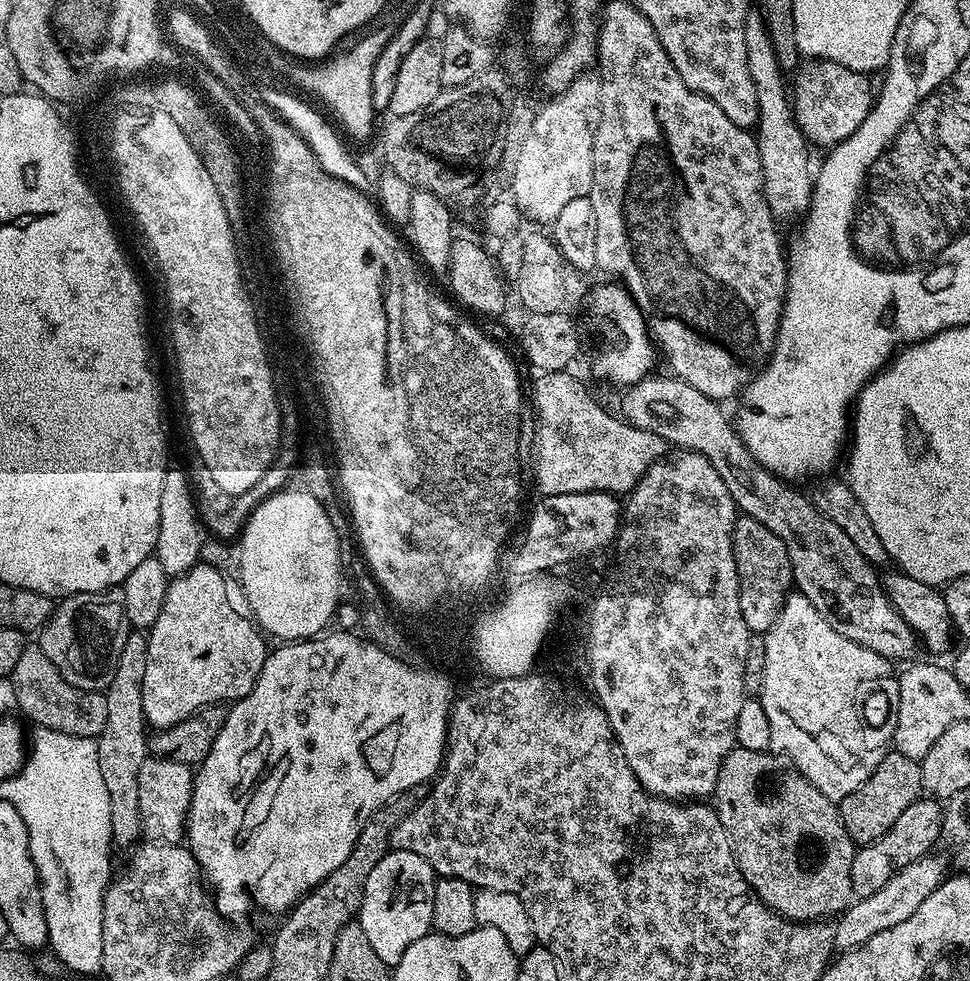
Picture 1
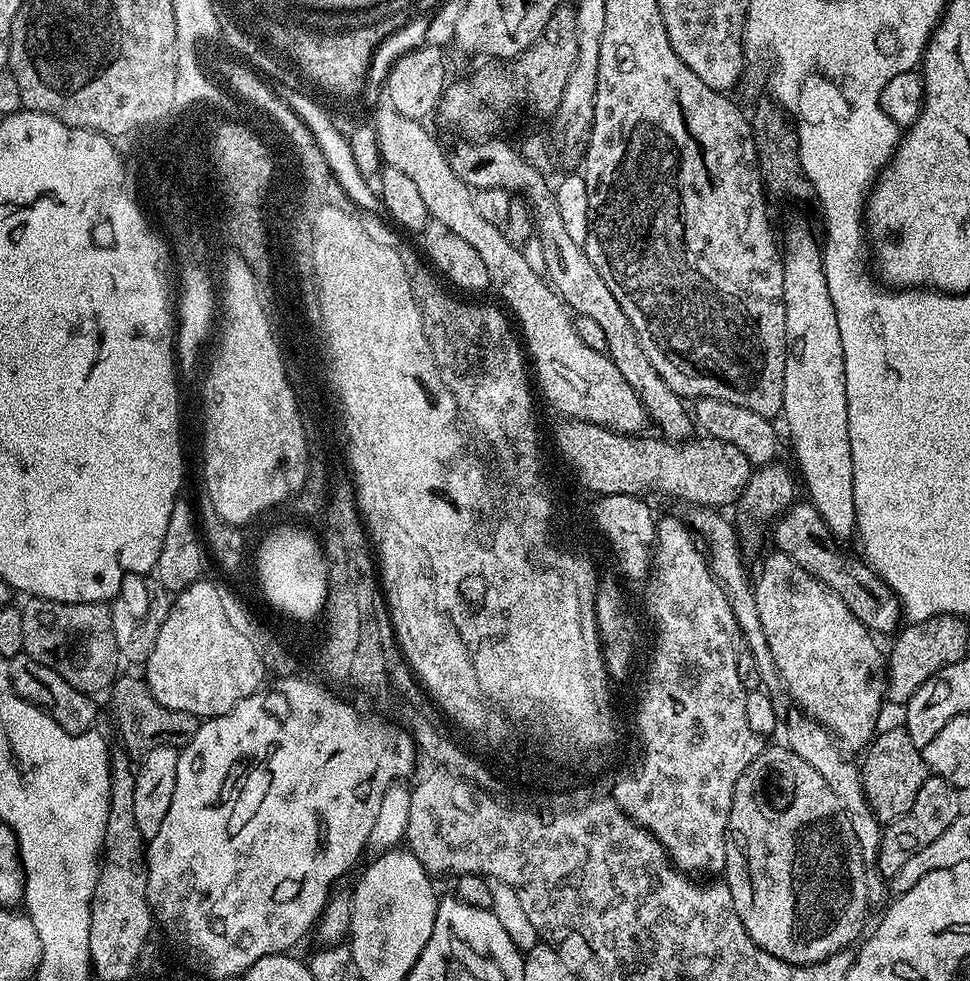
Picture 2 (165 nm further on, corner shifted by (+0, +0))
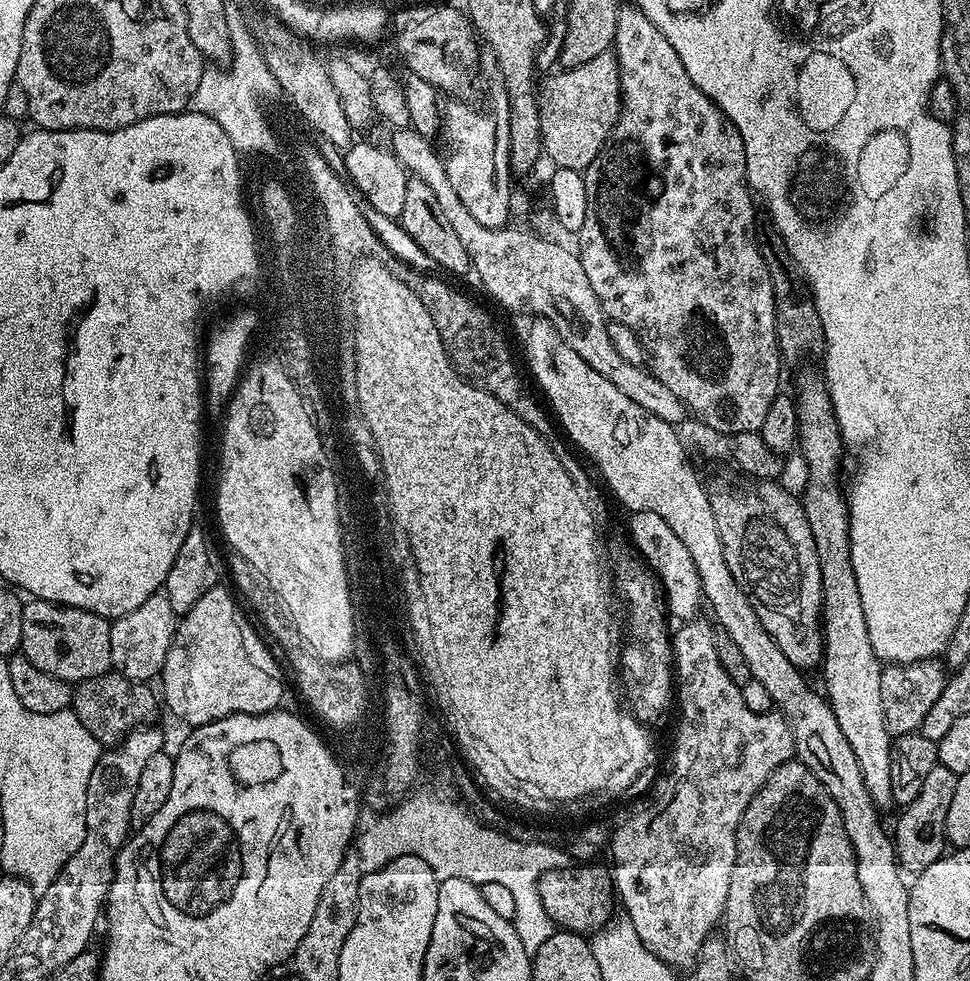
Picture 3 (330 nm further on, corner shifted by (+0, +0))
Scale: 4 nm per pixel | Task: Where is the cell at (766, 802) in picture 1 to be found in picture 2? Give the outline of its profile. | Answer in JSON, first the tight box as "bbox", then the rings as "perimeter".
{"bbox":[722,746,870,964],"perimeter":[[[765,746],[758,754],[758,758],[754,758],[754,762],[750,762],[750,766],[742,770],[742,778],[738,778],[734,786],[734,798],[730,802],[730,818],[724,841],[726,842],[726,862],[722,873],[723,879],[730,890],[734,910],[742,926],[746,926],[746,934],[750,934],[750,938],[762,950],[766,950],[768,954],[774,954],[774,958],[791,964],[820,964],[828,960],[830,954],[838,954],[838,950],[843,948],[852,948],[861,939],[865,931],[864,919],[868,916],[870,901],[868,898],[869,873],[866,871],[866,865],[860,853],[858,838],[854,830],[850,830],[850,818],[846,818],[842,806],[838,806],[838,798],[834,798],[834,790],[826,786],[826,778],[822,778],[822,774],[818,774],[818,770],[810,766],[810,762],[802,762],[802,758],[798,758],[798,754],[794,754],[791,748]]]}

